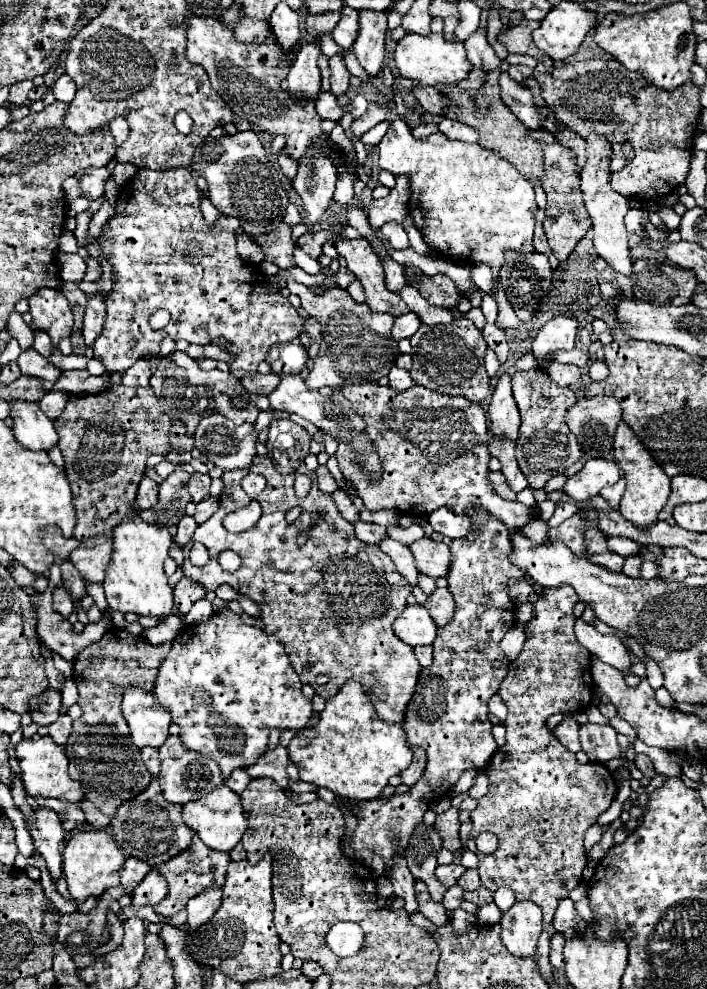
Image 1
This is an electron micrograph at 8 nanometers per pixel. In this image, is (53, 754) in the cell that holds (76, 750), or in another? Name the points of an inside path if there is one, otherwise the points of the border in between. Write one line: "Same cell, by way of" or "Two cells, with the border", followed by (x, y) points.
Two cells, with the border (63, 746), (66, 755), (69, 759), (70, 777), (81, 785), (85, 797)

